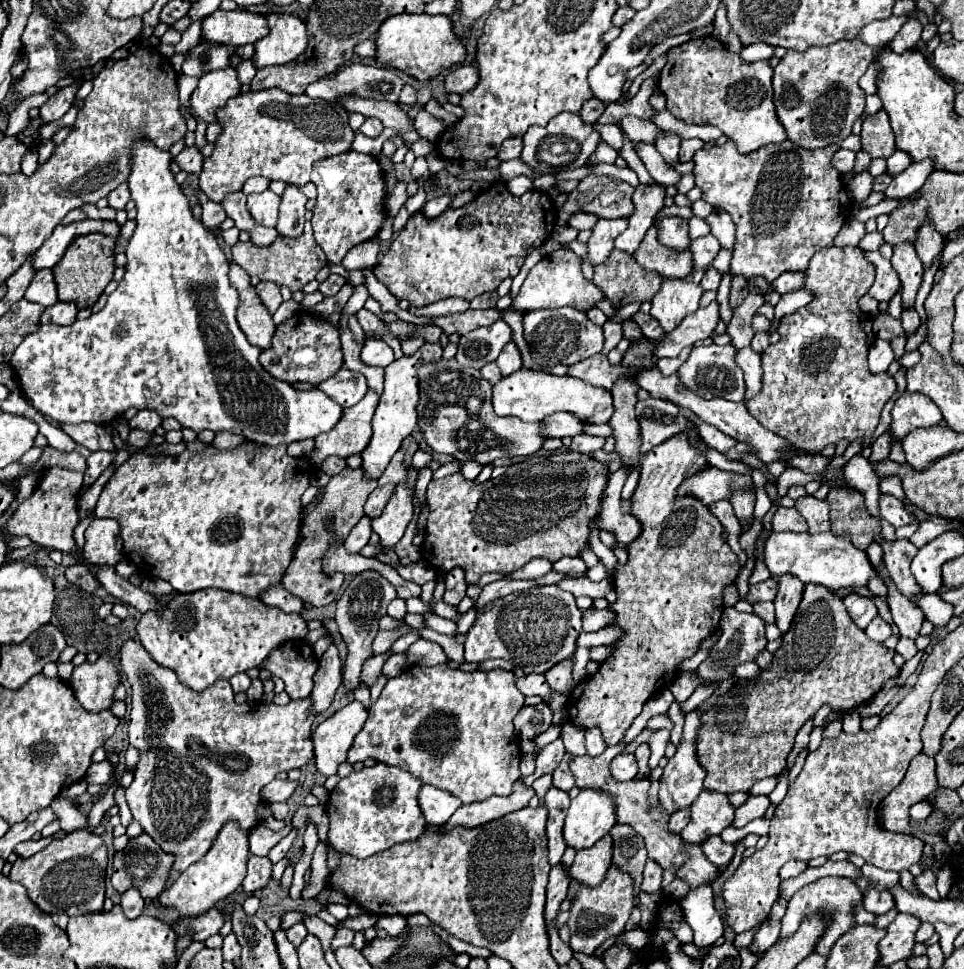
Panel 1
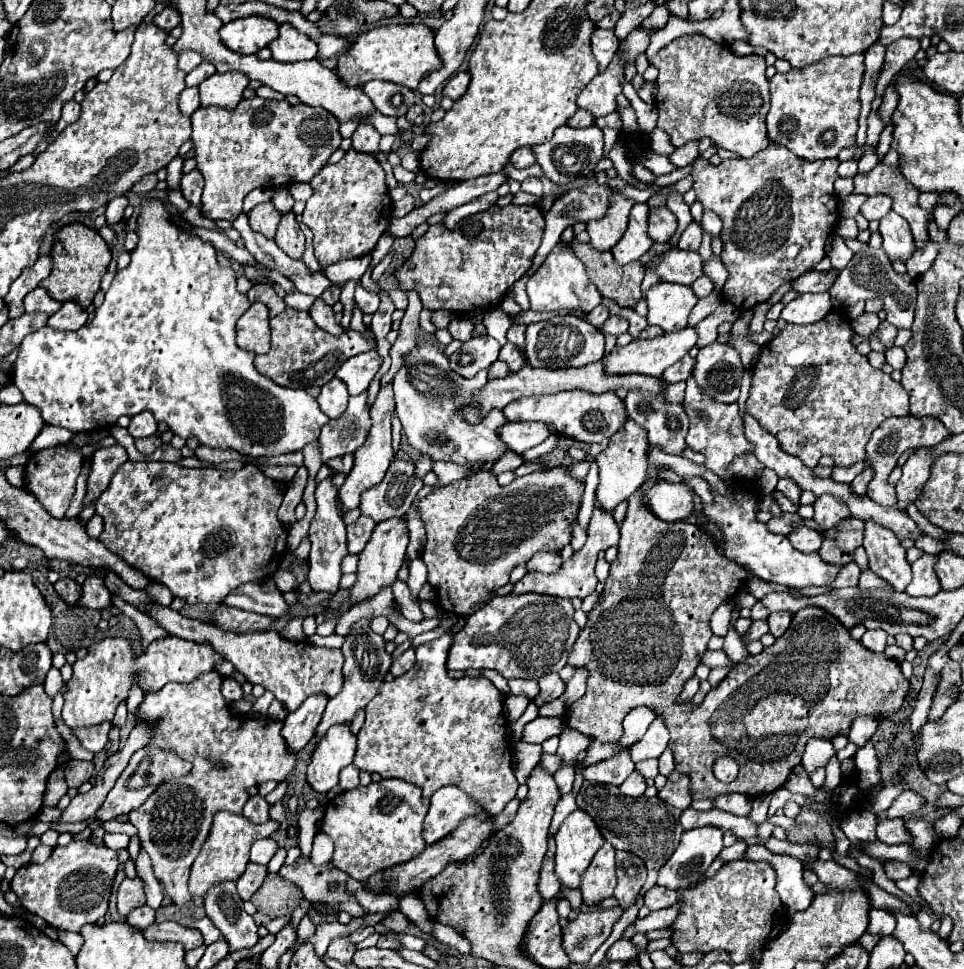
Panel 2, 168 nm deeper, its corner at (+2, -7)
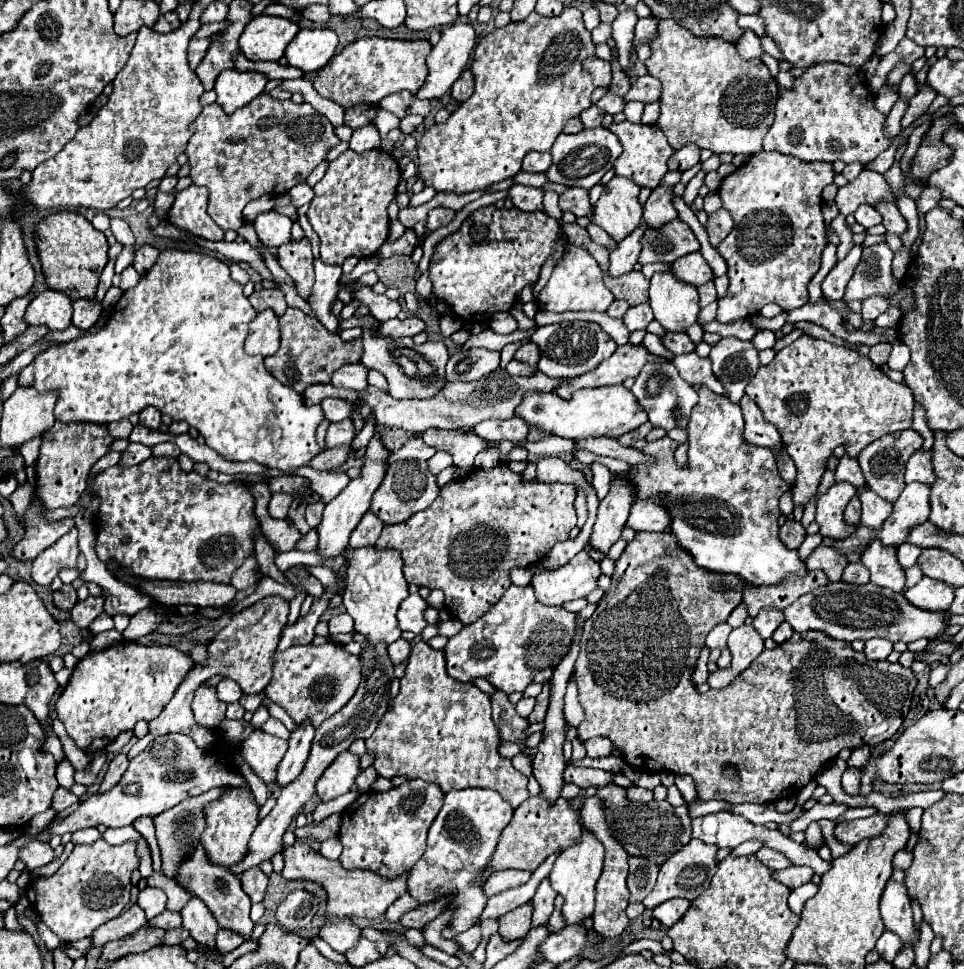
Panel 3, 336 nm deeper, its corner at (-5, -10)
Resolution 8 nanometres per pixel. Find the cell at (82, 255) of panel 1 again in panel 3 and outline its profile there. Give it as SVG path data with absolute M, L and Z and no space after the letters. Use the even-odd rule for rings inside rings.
M56 212L36 224L36 246L42 260L46 284L52 290L68 294L72 300L96 298L96 288L104 266L108 264L108 242L84 216L74 212Z

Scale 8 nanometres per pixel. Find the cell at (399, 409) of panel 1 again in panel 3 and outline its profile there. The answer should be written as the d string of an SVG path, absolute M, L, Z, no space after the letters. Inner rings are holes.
M374 434L372 440L366 446L362 474L358 478L350 480L350 484L332 502L328 502L326 508L324 508L324 518L318 524L318 536L320 536L318 554L322 554L324 558L336 558L348 546L348 540L350 540L352 530L358 526L360 518L370 508L370 498L376 492L376 488L380 486L380 482L384 480L384 472L388 470L388 456L390 456L390 450L384 446L380 434Z

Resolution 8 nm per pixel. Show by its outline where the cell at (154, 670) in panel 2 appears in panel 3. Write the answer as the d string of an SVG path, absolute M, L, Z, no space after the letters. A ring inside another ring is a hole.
M122 640L78 662L56 704L58 718L78 748L88 754L102 750L122 730L132 730L138 720L156 718L192 666L192 658L172 646L142 646Z

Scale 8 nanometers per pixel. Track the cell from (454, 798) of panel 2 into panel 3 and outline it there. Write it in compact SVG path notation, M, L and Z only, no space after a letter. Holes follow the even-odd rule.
M464 788L452 790L444 796L444 806L440 808L428 832L428 848L424 856L416 862L416 866L410 870L408 878L408 892L422 904L436 900L434 894L456 894L456 898L450 904L450 908L454 908L456 914L452 924L442 932L444 938L454 938L456 934L468 930L484 910L488 900L482 892L484 882L476 880L490 862L490 856L496 848L496 840L512 820L512 812L514 810L494 790Z

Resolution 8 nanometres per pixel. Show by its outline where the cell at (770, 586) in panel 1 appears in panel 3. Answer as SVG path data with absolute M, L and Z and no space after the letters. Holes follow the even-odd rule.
M832 582L826 588L818 588L812 594L802 596L794 604L782 610L786 622L796 632L806 630L822 630L828 636L836 640L852 642L856 638L870 640L870 638L886 638L890 642L914 642L918 638L936 640L944 636L946 624L946 612L930 612L922 610L914 604L910 604L902 594L896 594L888 588L880 588L876 584L844 584L844 582Z

